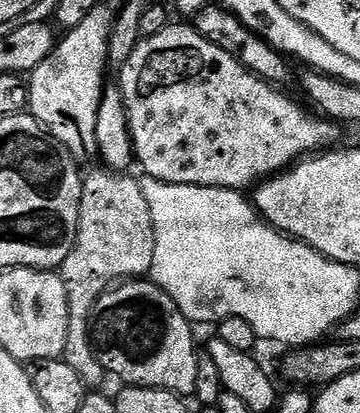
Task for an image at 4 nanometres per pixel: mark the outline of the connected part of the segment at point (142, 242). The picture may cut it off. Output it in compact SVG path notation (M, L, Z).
M98 168L83 178L75 246L61 266L72 311L90 311L101 294L116 283L146 278L153 267L155 228L145 191L141 191L138 180L127 177L126 172Z

